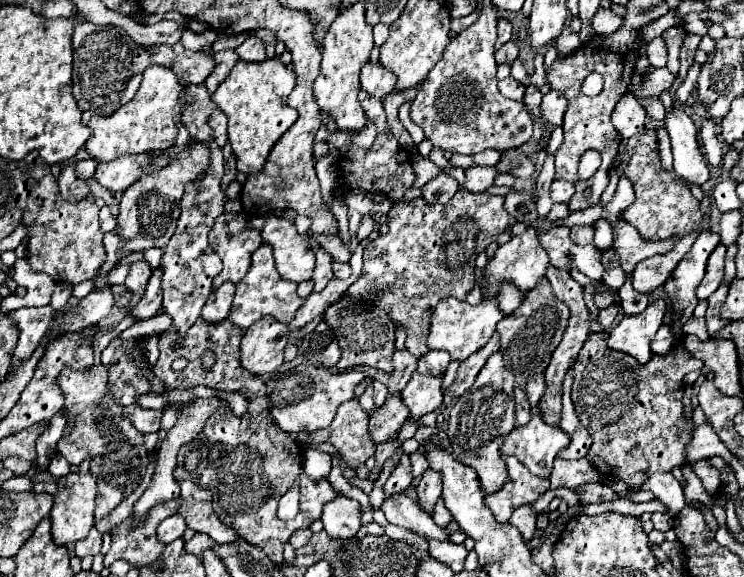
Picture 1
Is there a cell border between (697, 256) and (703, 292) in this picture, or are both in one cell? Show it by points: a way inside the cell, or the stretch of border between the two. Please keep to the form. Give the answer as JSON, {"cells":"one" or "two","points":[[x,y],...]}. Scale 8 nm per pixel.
{"cells":"two","points":[[699,300],[696,295],[697,288],[705,277],[709,256],[720,243]]}

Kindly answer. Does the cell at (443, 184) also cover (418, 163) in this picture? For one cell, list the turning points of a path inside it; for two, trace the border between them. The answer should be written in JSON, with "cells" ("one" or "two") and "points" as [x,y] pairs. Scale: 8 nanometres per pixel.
{"cells":"two","points":[[421,189],[427,182],[429,182],[429,180],[433,180],[435,176],[439,175],[439,170]]}

